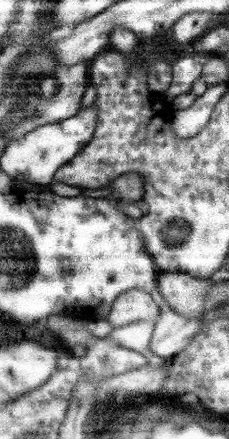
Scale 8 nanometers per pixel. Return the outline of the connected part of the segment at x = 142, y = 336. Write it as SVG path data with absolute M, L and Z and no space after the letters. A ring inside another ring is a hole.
M139 321L127 326L119 326L105 338L109 338L115 345L139 352L150 362L158 360L150 349L150 341L154 333L154 321Z

